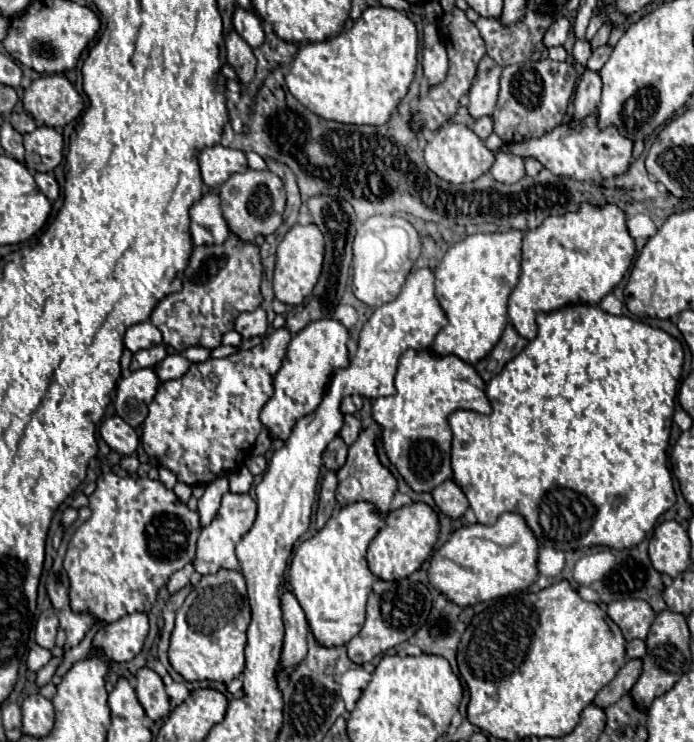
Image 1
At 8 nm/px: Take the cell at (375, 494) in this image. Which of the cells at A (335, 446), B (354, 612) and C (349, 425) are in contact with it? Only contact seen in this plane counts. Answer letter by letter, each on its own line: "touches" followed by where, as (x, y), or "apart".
A: touches (345, 460)
B: touches (364, 500)
C: touches (357, 438)

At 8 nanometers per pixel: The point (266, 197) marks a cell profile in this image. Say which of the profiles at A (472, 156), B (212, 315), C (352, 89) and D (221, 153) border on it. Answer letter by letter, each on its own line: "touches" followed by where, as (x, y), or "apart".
A: apart
B: touches (240, 237)
C: apart
D: touches (231, 175)

